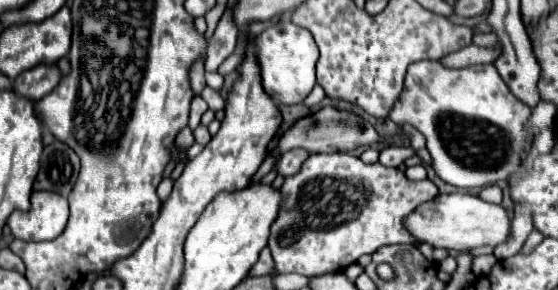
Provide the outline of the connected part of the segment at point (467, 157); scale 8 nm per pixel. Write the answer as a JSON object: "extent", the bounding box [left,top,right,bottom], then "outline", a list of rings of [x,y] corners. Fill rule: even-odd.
{"extent":[390,60,532,188],"outline":[[[420,60],[406,72],[406,82],[400,98],[390,110],[390,120],[396,124],[410,122],[426,136],[426,148],[432,156],[432,168],[436,174],[456,188],[486,188],[492,184],[506,184],[510,176],[526,174],[530,170],[530,146],[532,132],[526,128],[532,116],[532,108],[518,100],[494,64],[476,64],[460,70],[444,70],[438,62]]]}

